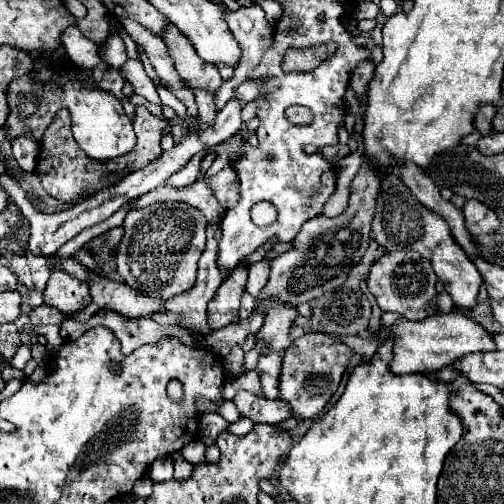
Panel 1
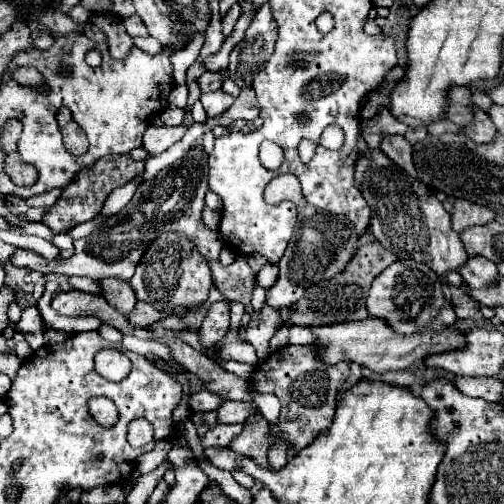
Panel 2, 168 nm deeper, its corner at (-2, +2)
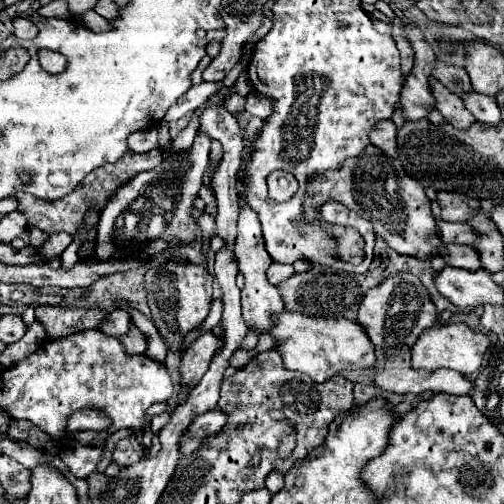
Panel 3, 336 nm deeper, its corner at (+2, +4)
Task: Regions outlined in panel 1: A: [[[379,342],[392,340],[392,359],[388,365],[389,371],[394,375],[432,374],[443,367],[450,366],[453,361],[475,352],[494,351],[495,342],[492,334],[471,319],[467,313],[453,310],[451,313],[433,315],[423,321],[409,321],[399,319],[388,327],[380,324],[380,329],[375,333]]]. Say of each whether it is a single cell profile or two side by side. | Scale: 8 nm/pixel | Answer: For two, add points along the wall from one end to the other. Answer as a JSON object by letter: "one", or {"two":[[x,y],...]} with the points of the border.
{"A":"one"}

